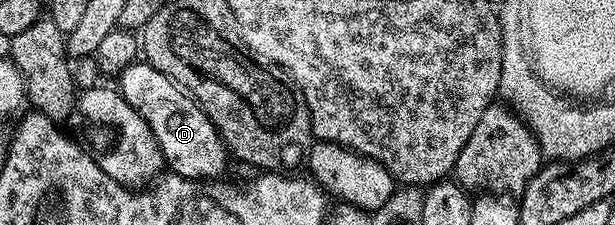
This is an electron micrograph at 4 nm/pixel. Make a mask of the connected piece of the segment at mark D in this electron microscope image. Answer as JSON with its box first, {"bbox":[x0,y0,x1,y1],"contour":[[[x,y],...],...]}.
{"bbox":[119,63,231,179],"contour":[[[134,63],[121,72],[119,76],[119,92],[124,95],[125,101],[135,109],[141,118],[151,127],[155,139],[159,143],[161,153],[165,157],[165,165],[178,177],[191,177],[194,179],[221,179],[225,168],[231,162],[230,154],[225,144],[221,142],[221,136],[217,134],[217,128],[211,123],[211,119],[203,112],[201,106],[170,77],[164,77],[155,67],[147,63]]]}

